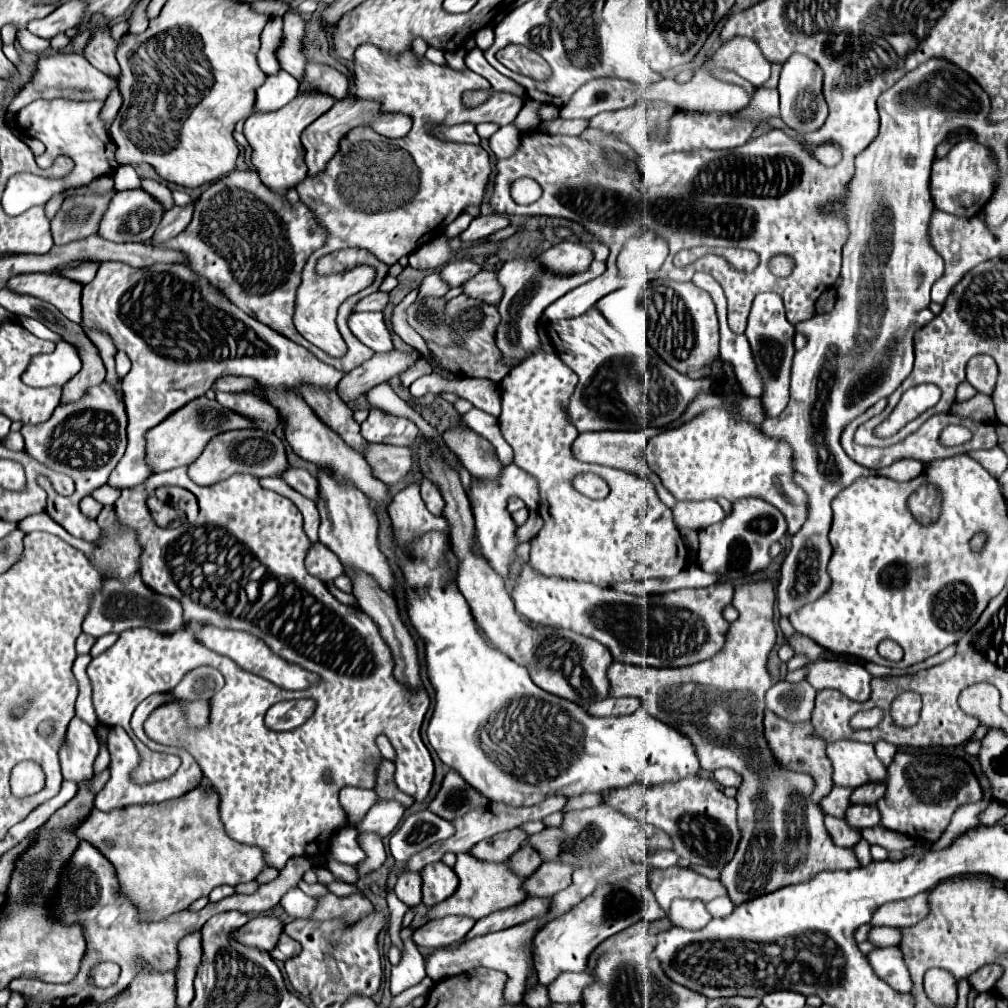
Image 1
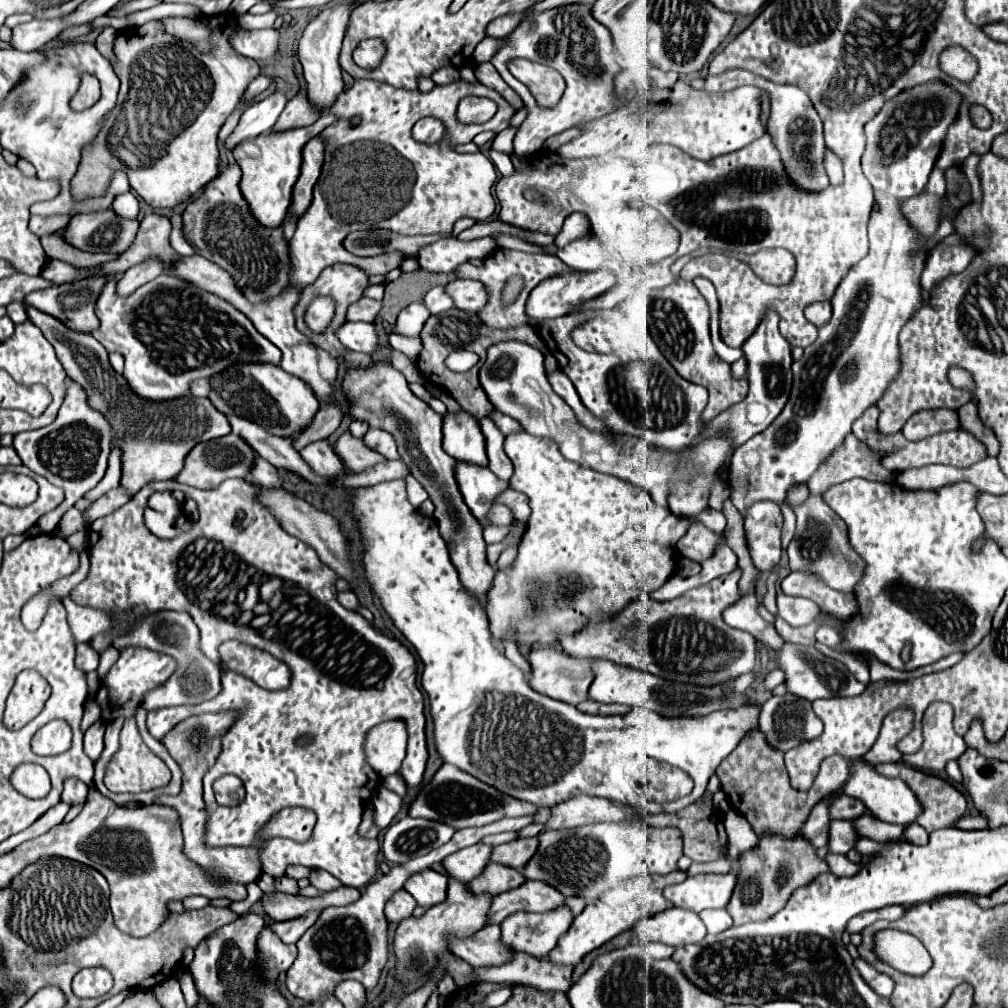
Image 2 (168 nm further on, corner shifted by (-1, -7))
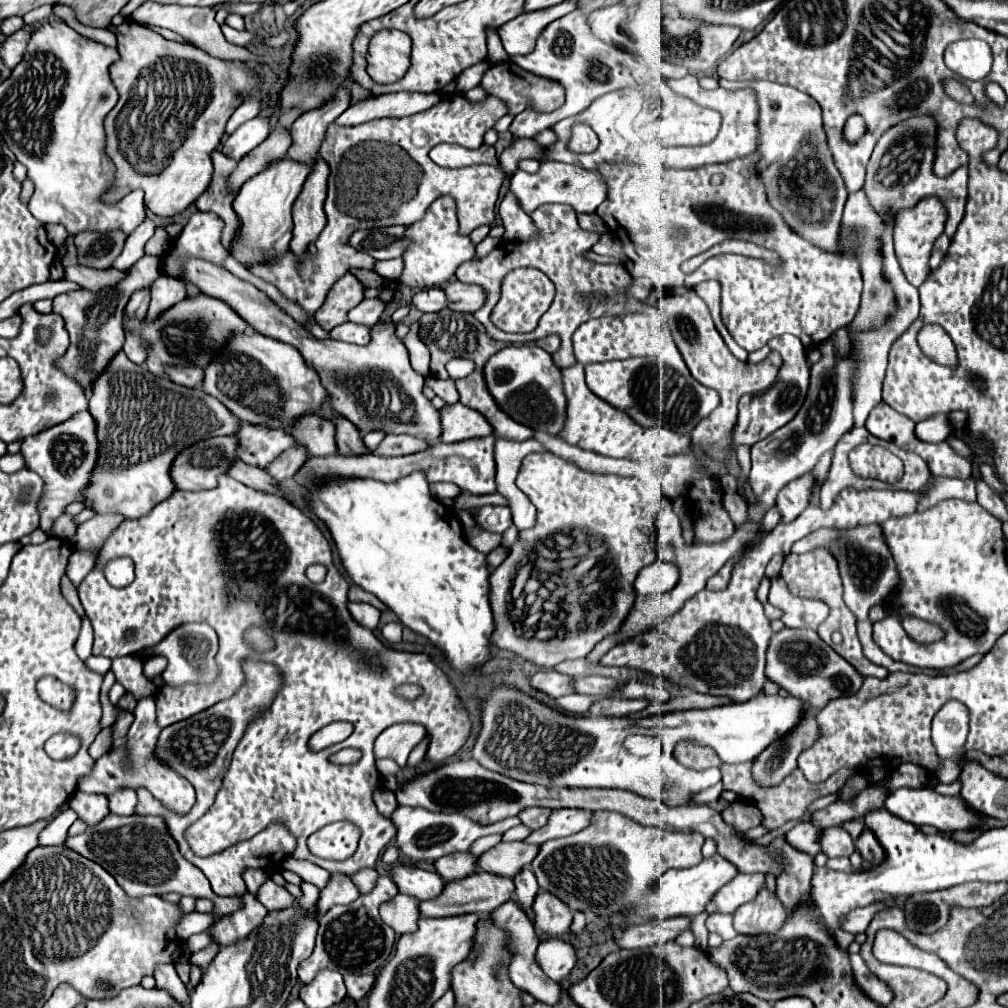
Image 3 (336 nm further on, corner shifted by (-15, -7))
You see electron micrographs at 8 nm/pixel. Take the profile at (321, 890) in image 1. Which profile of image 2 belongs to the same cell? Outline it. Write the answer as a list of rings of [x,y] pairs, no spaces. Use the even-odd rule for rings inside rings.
[[[286,876],[275,879],[276,888],[283,893],[295,894],[299,892],[299,886],[296,880],[287,878]]]

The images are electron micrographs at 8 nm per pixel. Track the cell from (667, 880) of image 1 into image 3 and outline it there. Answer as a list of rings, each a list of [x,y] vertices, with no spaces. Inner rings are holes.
[[[737,874],[731,882],[727,882],[705,906],[705,910],[711,912],[725,912],[733,914],[741,904],[747,900],[753,900],[757,890],[765,886],[763,874]]]

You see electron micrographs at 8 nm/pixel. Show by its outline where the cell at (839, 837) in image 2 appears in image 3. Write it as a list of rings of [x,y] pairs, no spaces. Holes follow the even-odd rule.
[[[841,826],[827,828],[823,832],[823,852],[829,858],[835,858],[835,856],[851,856],[855,852],[855,840]]]

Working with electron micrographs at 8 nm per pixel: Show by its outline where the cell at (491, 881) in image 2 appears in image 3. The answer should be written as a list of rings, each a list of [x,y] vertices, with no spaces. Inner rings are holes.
[[[475,872],[463,880],[445,884],[443,892],[431,902],[429,900],[421,902],[419,910],[421,910],[421,916],[427,916],[427,918],[441,918],[441,916],[451,916],[451,914],[455,916],[455,914],[469,914],[469,912],[489,916],[495,908],[499,908],[501,904],[511,900],[513,892],[515,892],[513,878],[491,874],[491,872]]]

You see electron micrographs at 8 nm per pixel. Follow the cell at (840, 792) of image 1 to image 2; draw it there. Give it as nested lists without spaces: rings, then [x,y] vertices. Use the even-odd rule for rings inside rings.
[[[823,800],[817,806],[813,806],[813,810],[807,816],[805,824],[801,826],[799,834],[805,836],[805,840],[809,840],[815,848],[821,848],[827,844],[829,822],[831,822],[829,820],[829,800]]]

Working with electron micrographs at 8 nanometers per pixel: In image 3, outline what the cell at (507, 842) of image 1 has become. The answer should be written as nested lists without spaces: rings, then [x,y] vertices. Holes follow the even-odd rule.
[[[471,852],[443,856],[435,862],[435,868],[445,882],[463,880],[463,876],[471,876],[473,872],[477,872],[477,856],[473,856]]]

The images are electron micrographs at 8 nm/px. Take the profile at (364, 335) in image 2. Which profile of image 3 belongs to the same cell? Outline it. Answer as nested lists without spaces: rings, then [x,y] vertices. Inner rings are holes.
[[[347,322],[347,324],[341,324],[339,328],[333,328],[331,338],[341,340],[341,342],[351,342],[351,344],[365,346],[365,344],[371,342],[371,326]]]

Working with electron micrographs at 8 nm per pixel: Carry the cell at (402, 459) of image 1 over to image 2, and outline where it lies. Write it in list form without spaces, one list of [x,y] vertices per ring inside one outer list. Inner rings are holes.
[[[345,432],[337,438],[335,452],[343,460],[343,464],[347,464],[347,468],[353,472],[361,472],[361,470],[385,460],[381,454],[373,452],[371,448],[365,448],[363,440],[353,438],[349,432]]]

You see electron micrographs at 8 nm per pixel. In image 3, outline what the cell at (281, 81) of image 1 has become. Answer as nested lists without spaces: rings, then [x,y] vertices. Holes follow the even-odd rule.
[[[257,116],[241,124],[231,136],[227,136],[221,152],[233,160],[241,160],[245,154],[249,154],[255,146],[259,146],[271,132],[271,124],[267,116]]]

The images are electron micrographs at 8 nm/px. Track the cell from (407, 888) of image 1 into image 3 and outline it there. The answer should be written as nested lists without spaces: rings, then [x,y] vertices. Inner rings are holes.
[[[399,894],[393,900],[385,902],[381,906],[381,918],[385,924],[389,924],[397,934],[407,934],[407,932],[415,932],[419,926],[419,902],[413,896],[407,894]]]

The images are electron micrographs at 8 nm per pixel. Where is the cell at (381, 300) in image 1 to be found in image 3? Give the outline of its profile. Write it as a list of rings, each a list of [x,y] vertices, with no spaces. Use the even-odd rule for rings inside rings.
[[[373,298],[373,300],[363,300],[359,306],[355,306],[351,312],[349,312],[349,320],[355,322],[355,324],[367,324],[367,326],[375,326],[383,312],[385,312],[387,304],[379,298]]]

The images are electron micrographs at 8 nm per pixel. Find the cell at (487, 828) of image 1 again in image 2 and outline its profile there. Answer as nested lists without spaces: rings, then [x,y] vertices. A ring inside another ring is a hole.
[[[531,816],[503,818],[503,820],[497,820],[497,822],[481,826],[481,828],[457,830],[453,840],[449,840],[449,844],[443,844],[441,848],[437,848],[437,850],[433,850],[425,856],[417,856],[417,858],[413,858],[413,860],[409,860],[401,866],[395,866],[387,874],[383,874],[377,880],[369,882],[365,892],[361,894],[361,898],[357,902],[341,906],[341,908],[325,908],[325,912],[321,912],[317,922],[297,942],[299,956],[293,962],[293,966],[287,970],[287,988],[289,988],[289,992],[297,998],[303,998],[305,1002],[313,1002],[317,998],[333,994],[335,986],[343,980],[357,980],[367,990],[373,990],[379,982],[381,968],[387,962],[387,926],[389,924],[383,916],[385,900],[389,900],[397,890],[401,890],[405,880],[411,874],[431,868],[435,862],[441,862],[445,856],[449,856],[449,854],[453,854],[453,852],[457,852],[465,846],[477,844],[487,834],[519,830],[519,828],[531,824],[531,822],[533,822]]]

